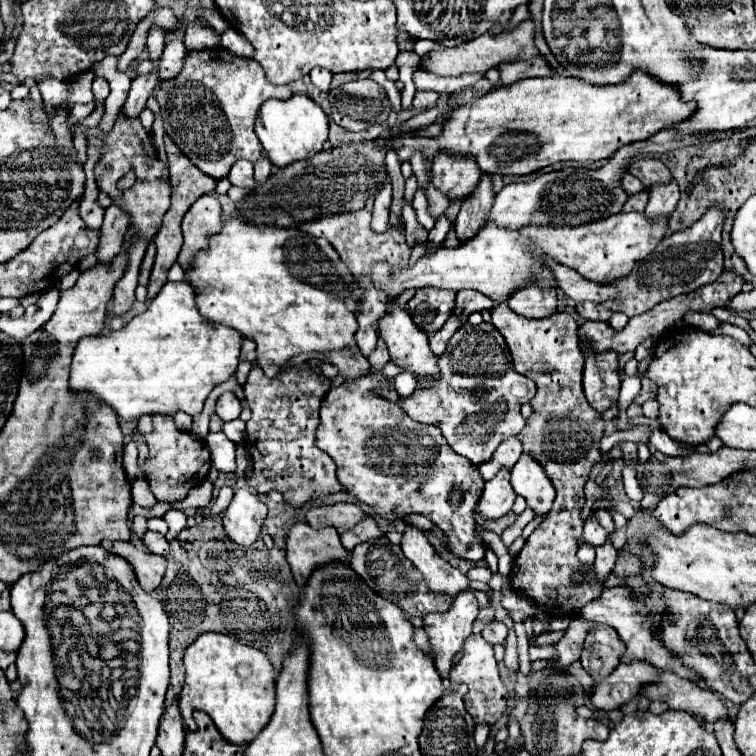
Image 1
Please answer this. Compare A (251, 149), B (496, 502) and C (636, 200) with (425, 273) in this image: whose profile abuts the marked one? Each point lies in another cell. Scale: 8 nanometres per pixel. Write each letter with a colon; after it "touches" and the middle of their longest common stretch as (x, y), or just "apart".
A: apart
B: apart
C: touches (633, 210)

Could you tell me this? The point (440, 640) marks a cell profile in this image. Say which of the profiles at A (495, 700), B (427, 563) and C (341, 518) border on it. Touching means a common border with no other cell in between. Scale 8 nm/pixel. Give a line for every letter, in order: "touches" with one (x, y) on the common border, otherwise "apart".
A: touches (465, 640)
B: touches (459, 592)
C: apart

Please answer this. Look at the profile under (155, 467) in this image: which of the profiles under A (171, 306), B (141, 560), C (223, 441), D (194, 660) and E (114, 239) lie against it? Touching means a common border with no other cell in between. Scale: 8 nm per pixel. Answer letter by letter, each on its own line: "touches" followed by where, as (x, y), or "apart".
A: touches (154, 414)
B: apart
C: touches (208, 452)
D: apart
E: apart

